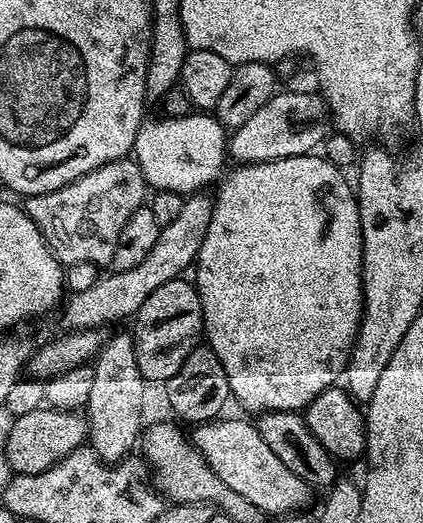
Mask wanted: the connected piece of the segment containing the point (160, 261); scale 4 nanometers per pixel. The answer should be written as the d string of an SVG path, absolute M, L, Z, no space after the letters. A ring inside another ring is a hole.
M195 192L184 197L184 208L181 209L176 220L172 224L162 227L160 236L156 236L156 245L152 252L136 264L136 268L127 270L114 270L110 274L103 273L92 288L84 292L70 294L65 299L62 310L62 322L67 331L92 330L105 327L105 322L112 322L120 318L133 319L134 315L160 288L160 284L168 284L168 280L181 278L198 261L198 253L204 244L204 236L208 236L208 224L212 224L212 212L214 211L214 198L206 195L206 192ZM66 306L66 307L65 307Z

